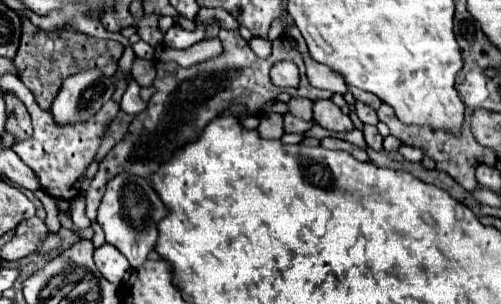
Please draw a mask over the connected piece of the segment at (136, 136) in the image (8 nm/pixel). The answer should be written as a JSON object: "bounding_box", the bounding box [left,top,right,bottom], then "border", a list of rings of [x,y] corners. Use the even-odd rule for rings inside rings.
{"bounding_box":[85,30,333,220],"border":[[[221,30],[219,38],[223,42],[223,54],[215,60],[207,60],[207,62],[195,64],[191,68],[181,68],[175,62],[159,62],[155,66],[157,68],[157,78],[153,82],[155,94],[151,96],[147,108],[143,112],[135,114],[125,138],[101,160],[99,172],[95,174],[91,186],[85,194],[85,200],[87,200],[85,214],[89,220],[97,218],[97,208],[105,194],[105,184],[111,178],[115,178],[121,172],[129,172],[129,174],[137,174],[141,178],[151,180],[151,176],[165,162],[169,162],[169,158],[173,158],[177,154],[177,150],[181,150],[183,146],[187,146],[189,142],[193,142],[195,138],[201,136],[207,122],[211,122],[215,116],[229,114],[231,106],[245,106],[245,112],[241,114],[241,118],[247,118],[253,114],[263,114],[261,112],[263,106],[267,102],[277,100],[277,96],[281,92],[289,92],[291,96],[303,96],[309,100],[331,98],[333,92],[317,90],[307,82],[303,58],[289,44],[289,40],[285,36],[279,36],[277,40],[273,40],[273,52],[267,60],[257,58],[253,54],[253,50],[247,46],[247,42],[241,38],[241,34],[237,34],[237,32]],[[281,58],[291,60],[299,66],[301,82],[297,88],[277,88],[271,82],[269,70]]]}

